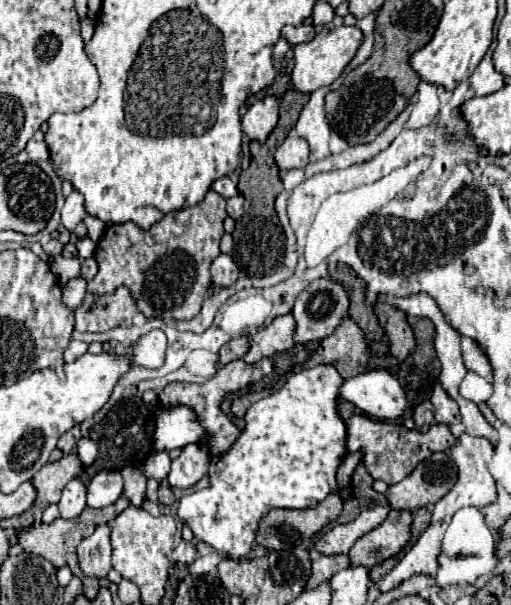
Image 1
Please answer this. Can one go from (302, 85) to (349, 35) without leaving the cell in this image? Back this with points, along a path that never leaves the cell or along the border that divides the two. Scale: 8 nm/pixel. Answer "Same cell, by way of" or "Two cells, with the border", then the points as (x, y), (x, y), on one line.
Same cell, by way of (311, 71)

